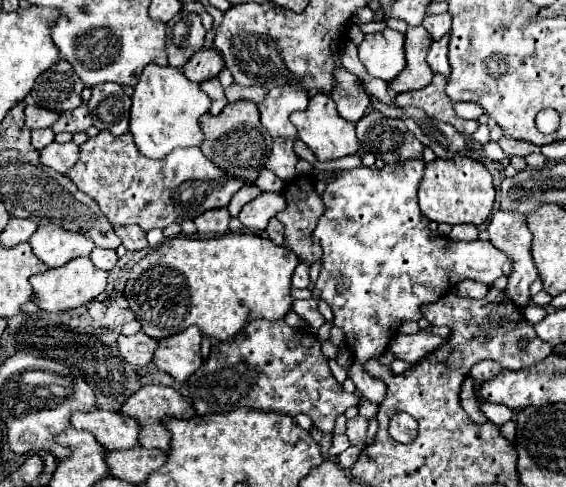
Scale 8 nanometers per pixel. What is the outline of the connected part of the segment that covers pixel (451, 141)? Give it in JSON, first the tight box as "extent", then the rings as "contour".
{"extent":[371,98,467,160],"contour":[[[371,98],[371,104],[385,116],[401,118],[407,124],[407,128],[415,134],[415,138],[419,138],[421,144],[429,146],[437,154],[437,158],[451,160],[457,154],[461,154],[467,146],[463,134],[455,132],[455,128],[451,128],[449,124],[423,116],[423,112],[419,112],[419,108],[385,106],[385,104],[379,104],[375,98]]]}

